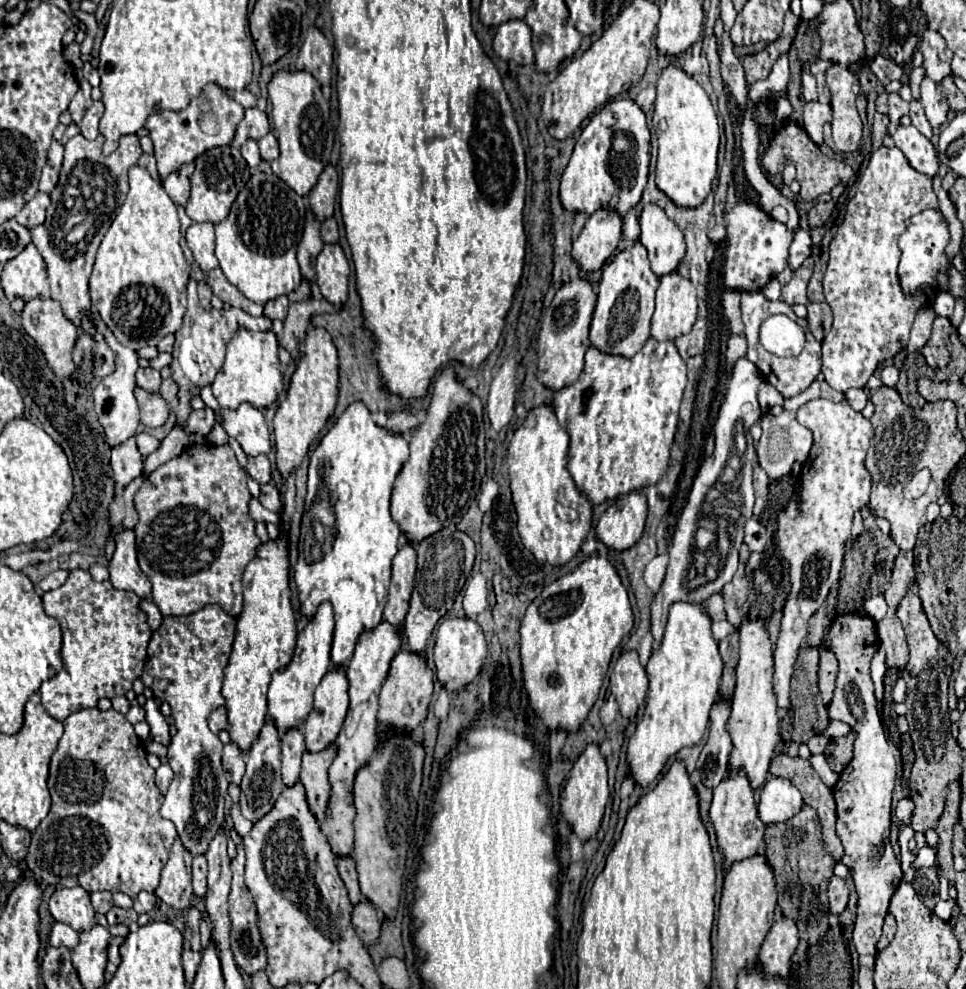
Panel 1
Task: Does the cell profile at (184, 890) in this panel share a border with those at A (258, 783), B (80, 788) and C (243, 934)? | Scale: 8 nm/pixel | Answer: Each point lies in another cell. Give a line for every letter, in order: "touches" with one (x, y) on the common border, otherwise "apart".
A: apart
B: touches (165, 863)
C: apart

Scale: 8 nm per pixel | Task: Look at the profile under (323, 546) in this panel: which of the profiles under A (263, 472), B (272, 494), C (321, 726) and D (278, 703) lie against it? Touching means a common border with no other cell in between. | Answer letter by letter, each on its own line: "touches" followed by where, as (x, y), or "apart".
A: apart
B: apart
C: touches (339, 667)
D: touches (333, 627)

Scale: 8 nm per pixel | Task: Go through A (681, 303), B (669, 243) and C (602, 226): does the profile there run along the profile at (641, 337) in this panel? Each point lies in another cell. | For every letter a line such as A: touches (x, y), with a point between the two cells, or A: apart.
A: touches (654, 307)
B: touches (648, 259)
C: touches (608, 260)

